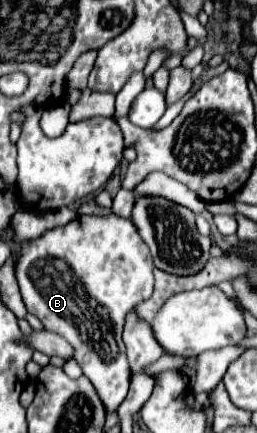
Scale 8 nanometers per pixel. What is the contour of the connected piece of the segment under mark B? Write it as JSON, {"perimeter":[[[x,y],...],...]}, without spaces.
{"perimeter":[[[78,215],[68,225],[56,227],[44,233],[40,239],[24,243],[20,259],[16,263],[16,277],[22,299],[30,313],[34,313],[44,327],[60,333],[76,351],[76,361],[84,375],[96,387],[106,413],[114,413],[128,395],[130,367],[126,359],[126,347],[122,343],[124,317],[140,303],[150,299],[154,291],[154,265],[148,245],[138,235],[138,229],[130,219],[110,215]]]}

